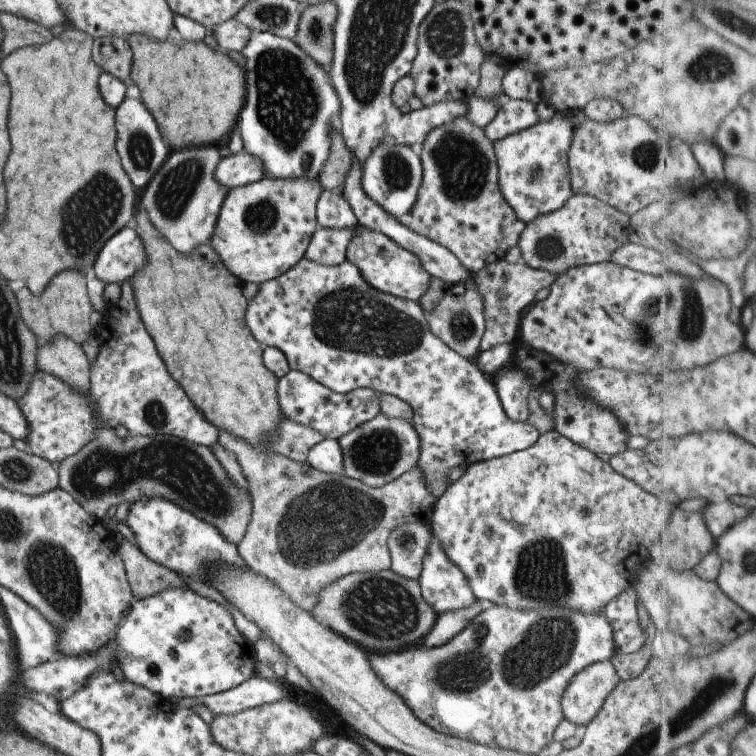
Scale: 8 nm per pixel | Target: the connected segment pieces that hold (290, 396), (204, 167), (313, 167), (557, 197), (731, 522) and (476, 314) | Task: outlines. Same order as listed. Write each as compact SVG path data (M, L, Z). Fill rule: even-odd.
M290 369L278 378L277 399L286 417L323 434L326 439L339 439L380 413L378 395L372 389L360 387L346 394L332 392L298 369Z
M216 144L172 150L159 171L139 193L138 203L145 208L153 226L161 235L165 236L170 245L181 252L181 255L191 255L191 252L195 251L200 243L209 241L214 232L222 203L229 193L229 188L217 183L215 179L216 167L222 159Z
M252 32L241 52L246 57L246 92L236 129L241 134L244 150L264 161L265 177L318 179L331 149L331 125L336 124L341 111L341 100L329 72L318 67L294 40L271 32Z
M556 112L550 120L493 142L502 196L523 223L561 209L574 194L567 163L573 129L571 117Z
M728 499L720 502L710 501L703 512L707 516L710 530L717 539L753 513L752 510L739 506Z
M474 281L449 286L432 310L428 324L432 334L452 347L454 352L460 353L464 358L476 360L481 352L481 338L485 333L485 316L483 298L474 286Z

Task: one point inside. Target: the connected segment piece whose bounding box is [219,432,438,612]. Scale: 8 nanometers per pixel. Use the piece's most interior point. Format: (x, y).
(308, 528)

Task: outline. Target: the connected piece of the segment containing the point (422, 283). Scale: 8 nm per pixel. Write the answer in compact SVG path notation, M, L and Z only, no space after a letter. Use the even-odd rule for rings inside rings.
M360 225L354 227L353 231L355 235L349 242L346 256L348 261L359 268L364 280L380 292L419 303L424 293L431 288L434 278L424 270L420 259L380 231L368 230Z

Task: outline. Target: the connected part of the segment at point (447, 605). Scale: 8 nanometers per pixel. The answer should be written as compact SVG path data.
M434 535L424 555L418 582L424 600L437 612L437 616L475 604L468 577L449 561L447 552Z

